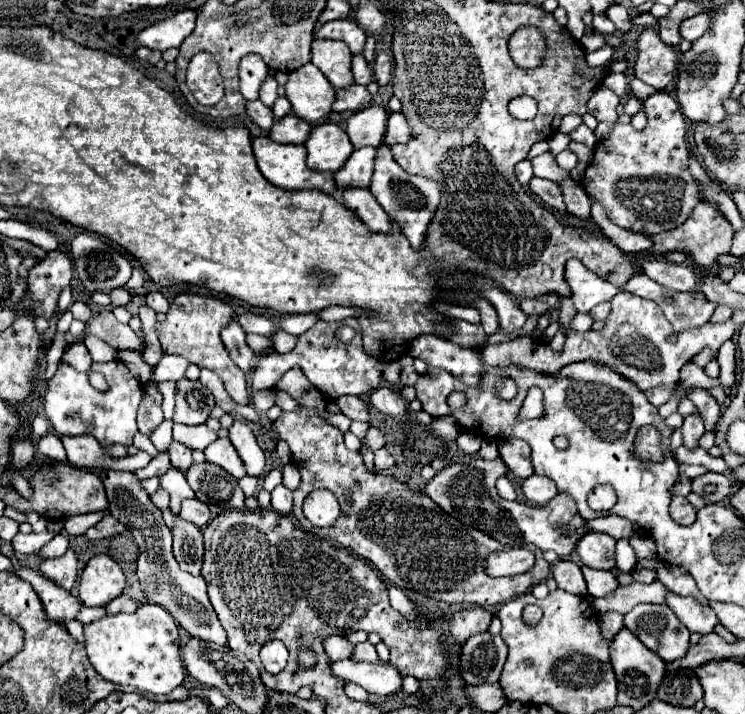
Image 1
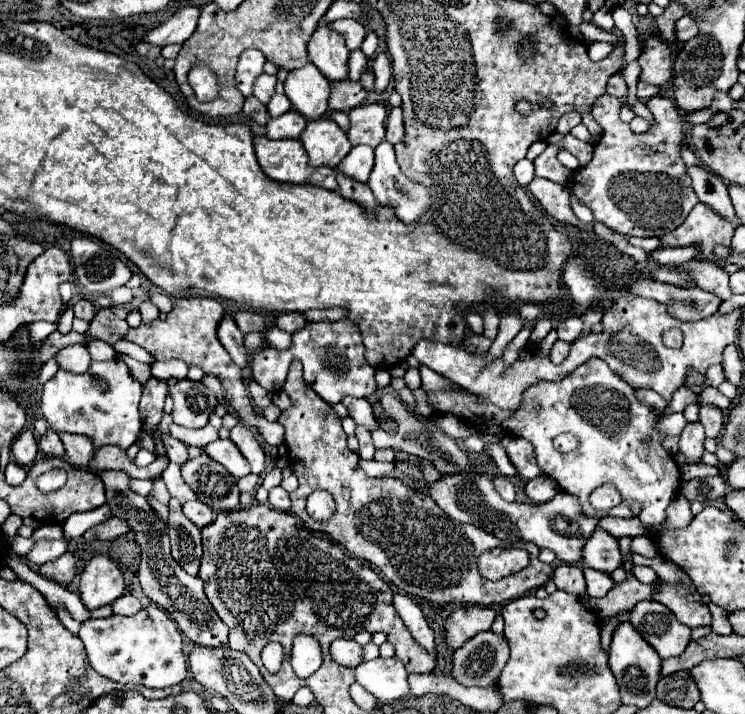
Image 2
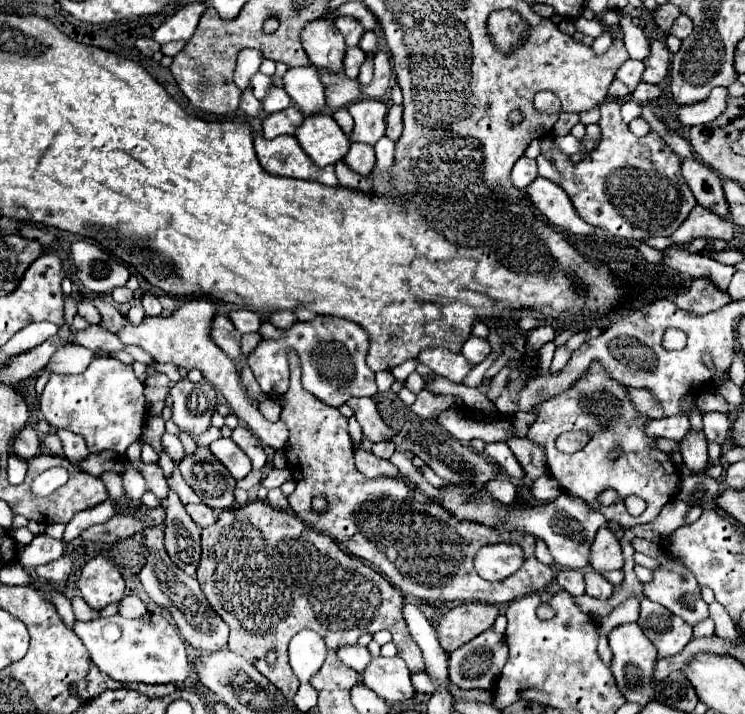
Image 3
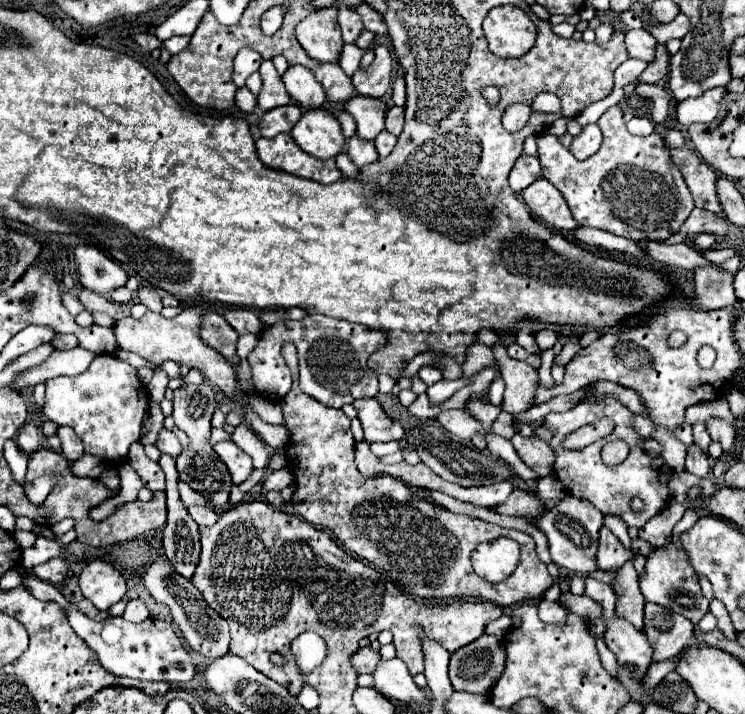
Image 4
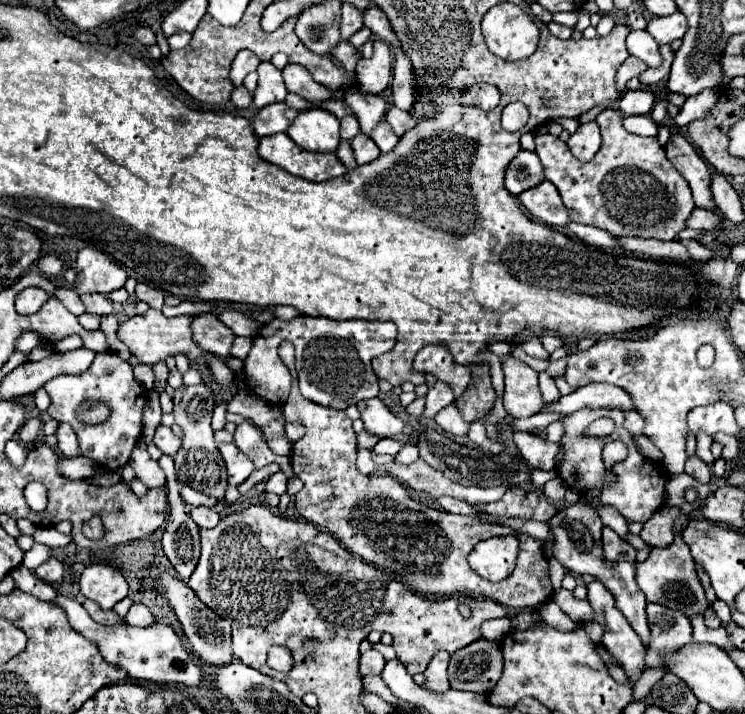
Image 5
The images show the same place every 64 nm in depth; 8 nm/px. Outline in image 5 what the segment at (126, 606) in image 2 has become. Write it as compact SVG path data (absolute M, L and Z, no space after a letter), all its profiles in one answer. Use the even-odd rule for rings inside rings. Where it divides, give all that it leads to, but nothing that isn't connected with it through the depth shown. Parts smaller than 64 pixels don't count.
M134 602L128 610L128 614L124 616L124 622L132 624L132 626L148 626L148 624L154 624L154 618L152 618L150 610L144 604Z

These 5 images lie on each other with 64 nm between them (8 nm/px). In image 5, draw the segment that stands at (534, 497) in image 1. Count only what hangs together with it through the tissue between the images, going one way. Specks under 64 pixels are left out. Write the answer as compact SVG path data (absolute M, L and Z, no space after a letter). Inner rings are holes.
M552 478L550 482L546 482L544 484L544 496L548 498L548 500L552 500L552 502L558 502L558 500L562 500L564 498L564 494L566 494L566 484L560 480L560 478Z

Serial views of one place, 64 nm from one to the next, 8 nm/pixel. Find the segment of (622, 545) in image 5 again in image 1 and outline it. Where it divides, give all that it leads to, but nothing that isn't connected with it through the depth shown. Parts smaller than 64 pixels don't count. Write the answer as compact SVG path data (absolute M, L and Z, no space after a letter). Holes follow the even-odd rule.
M588 532L578 540L576 552L582 564L590 568L612 570L614 568L614 546L616 546L616 540L612 540L612 536Z

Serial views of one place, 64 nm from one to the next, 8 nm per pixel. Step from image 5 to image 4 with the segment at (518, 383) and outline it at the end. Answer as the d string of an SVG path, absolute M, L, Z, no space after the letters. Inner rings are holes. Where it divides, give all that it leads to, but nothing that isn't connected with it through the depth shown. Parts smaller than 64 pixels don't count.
M504 342L494 344L492 352L494 352L496 362L500 364L500 372L502 372L504 382L506 382L502 410L508 412L508 414L528 410L530 404L532 404L532 392L538 384L538 372L532 366L528 366L526 362L512 360L506 354Z

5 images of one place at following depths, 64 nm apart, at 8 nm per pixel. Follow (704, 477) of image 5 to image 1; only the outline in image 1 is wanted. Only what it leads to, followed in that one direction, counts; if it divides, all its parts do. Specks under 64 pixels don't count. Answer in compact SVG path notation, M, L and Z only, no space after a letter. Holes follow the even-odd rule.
M698 412L684 416L684 424L682 424L682 436L684 436L684 446L686 448L696 448L698 446L698 438L704 434L704 422L700 418Z

